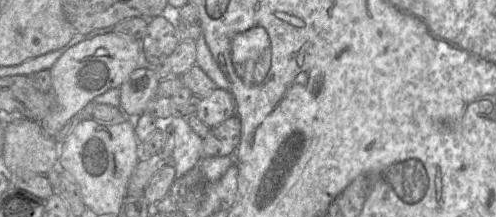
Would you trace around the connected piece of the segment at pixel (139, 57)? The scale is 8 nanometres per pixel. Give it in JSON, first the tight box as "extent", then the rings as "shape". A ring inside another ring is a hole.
{"extent":[40,32,148,137],"shape":[[[115,32],[95,36],[70,47],[49,69],[56,108],[40,121],[42,130],[54,137],[96,96],[120,87],[140,66],[148,66],[144,62],[141,41]]]}

